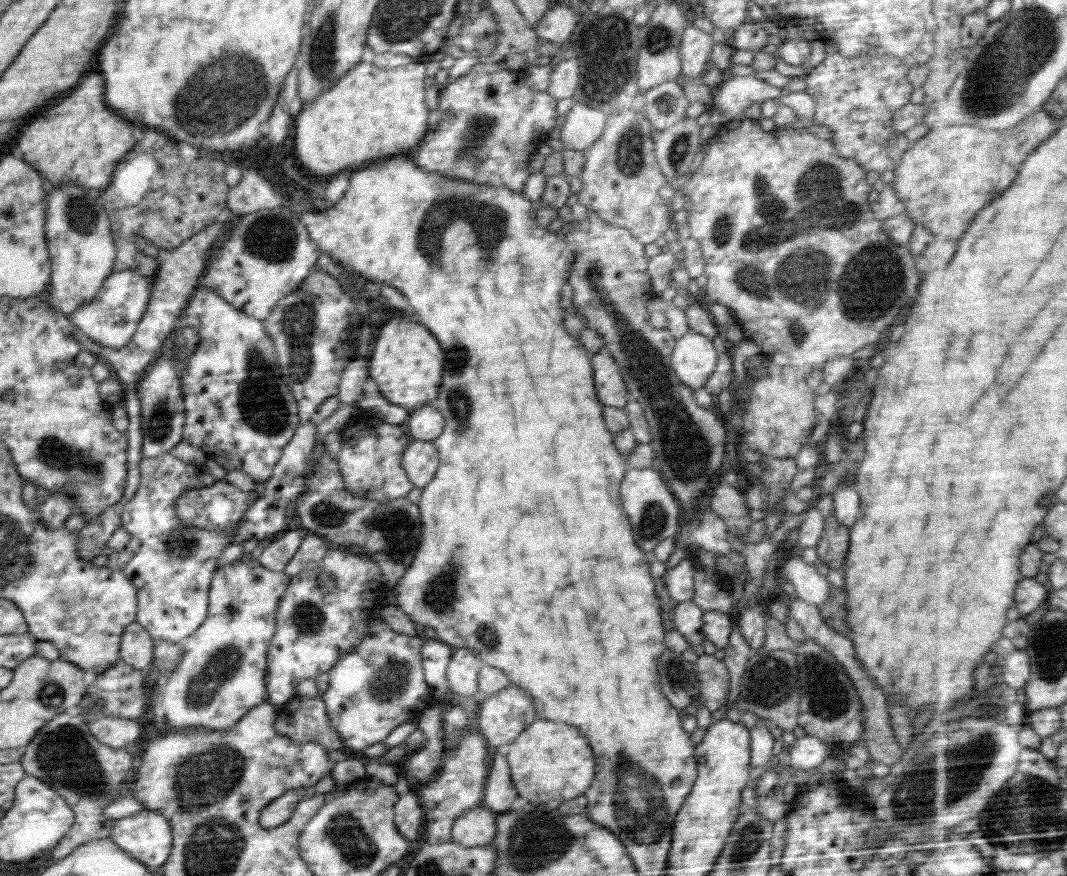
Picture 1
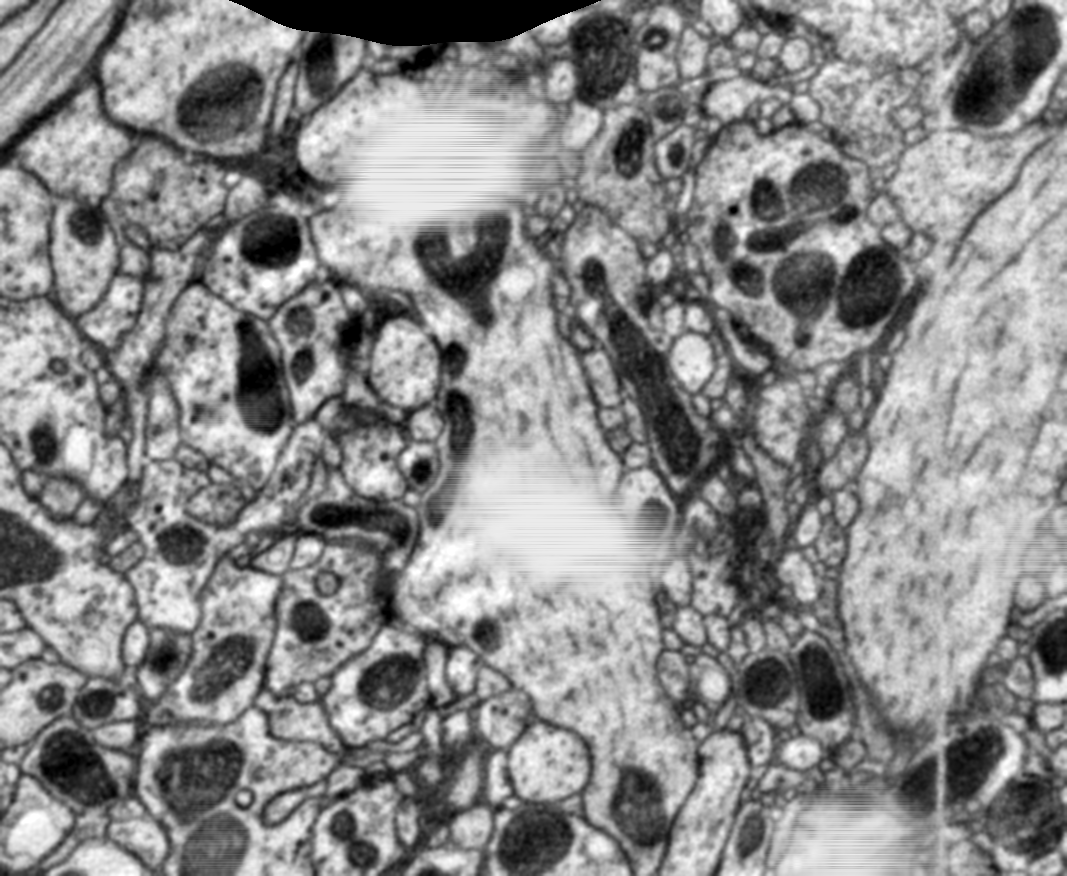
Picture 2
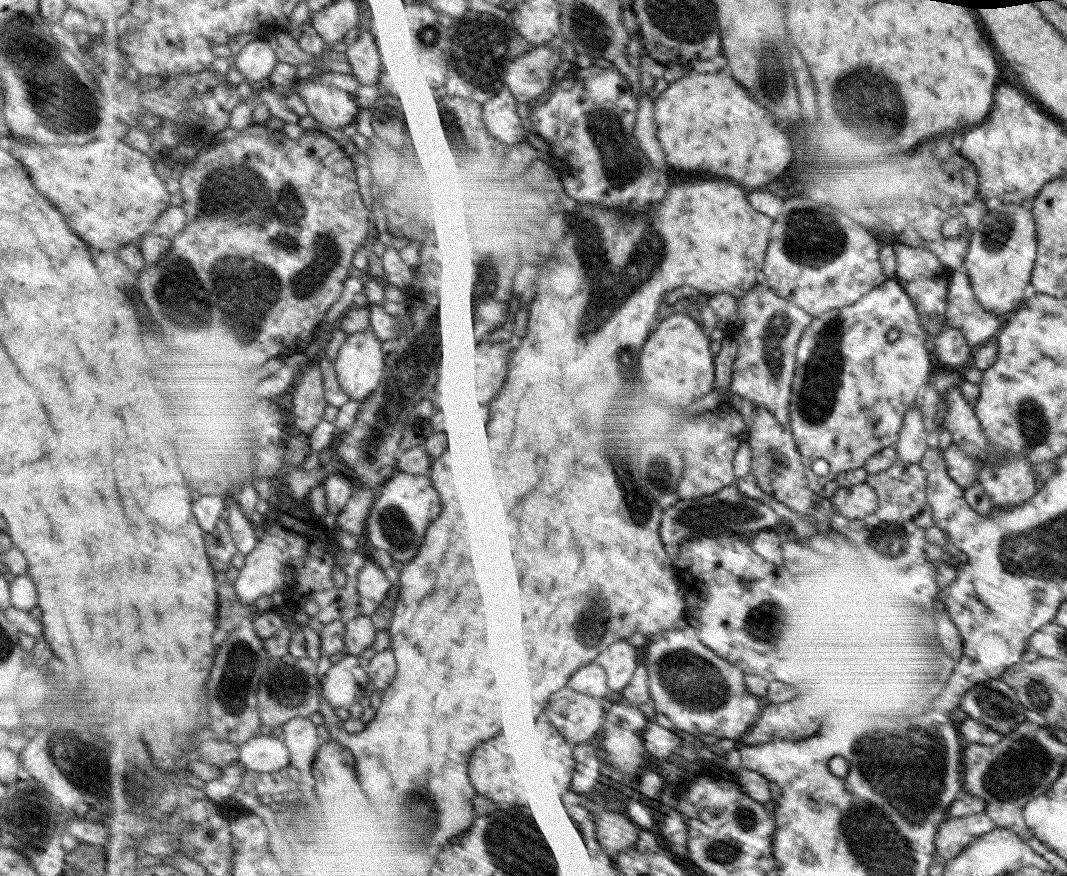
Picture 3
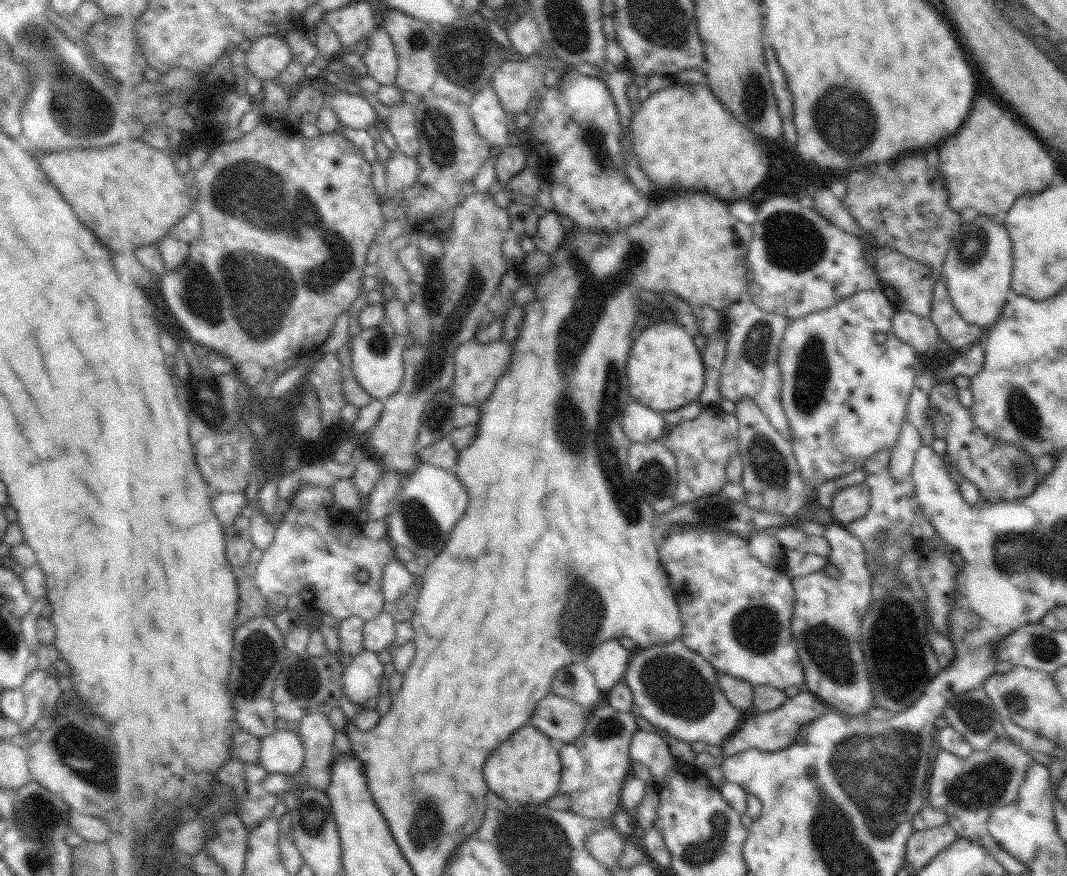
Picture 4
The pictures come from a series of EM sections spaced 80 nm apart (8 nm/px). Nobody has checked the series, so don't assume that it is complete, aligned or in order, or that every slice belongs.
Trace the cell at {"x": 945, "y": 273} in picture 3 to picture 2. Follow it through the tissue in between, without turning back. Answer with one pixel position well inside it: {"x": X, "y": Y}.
{"x": 171, "y": 272}

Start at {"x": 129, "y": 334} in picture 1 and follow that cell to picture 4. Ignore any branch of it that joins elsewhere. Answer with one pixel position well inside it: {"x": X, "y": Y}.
{"x": 952, "y": 329}

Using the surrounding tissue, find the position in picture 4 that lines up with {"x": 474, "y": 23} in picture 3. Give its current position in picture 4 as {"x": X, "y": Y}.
{"x": 459, "y": 26}

